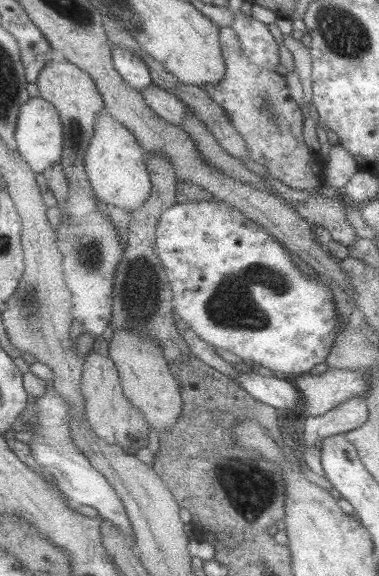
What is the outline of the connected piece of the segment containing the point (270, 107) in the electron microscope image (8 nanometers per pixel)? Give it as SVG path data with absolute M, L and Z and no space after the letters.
M233 26L219 27L219 31L226 72L216 84L205 84L203 89L219 104L234 130L245 140L250 159L262 164L284 185L320 195L319 189L325 181L323 157L310 150L304 141L302 133L306 119L290 96L286 76L250 62Z

